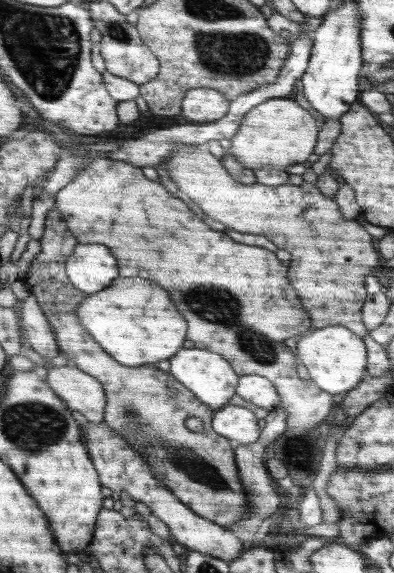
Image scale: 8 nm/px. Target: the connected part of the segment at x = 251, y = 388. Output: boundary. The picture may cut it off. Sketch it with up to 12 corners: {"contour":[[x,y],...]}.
{"contour":[[258,375],[239,378],[237,394],[269,412],[281,402],[274,384]]}

